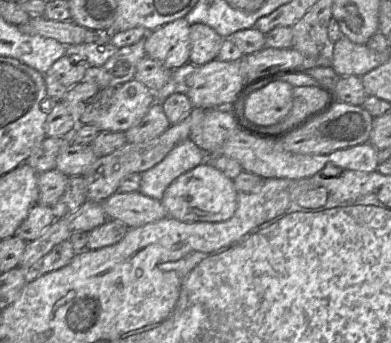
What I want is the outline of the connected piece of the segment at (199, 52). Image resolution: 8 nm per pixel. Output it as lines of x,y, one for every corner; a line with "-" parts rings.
203,23
190,25
189,37
190,63
203,65
217,59
223,38
213,28

